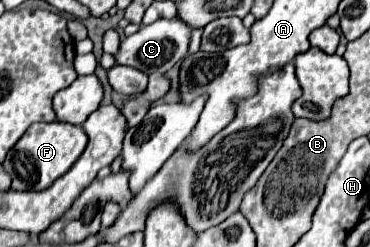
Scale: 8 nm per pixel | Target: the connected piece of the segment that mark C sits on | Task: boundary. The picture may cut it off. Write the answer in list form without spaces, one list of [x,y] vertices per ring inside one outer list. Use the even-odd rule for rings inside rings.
[[[160,18],[148,26],[140,26],[140,30],[122,40],[120,50],[116,54],[116,62],[124,66],[138,68],[146,74],[166,74],[176,62],[180,62],[188,54],[188,44],[192,36],[192,26],[174,18]]]

